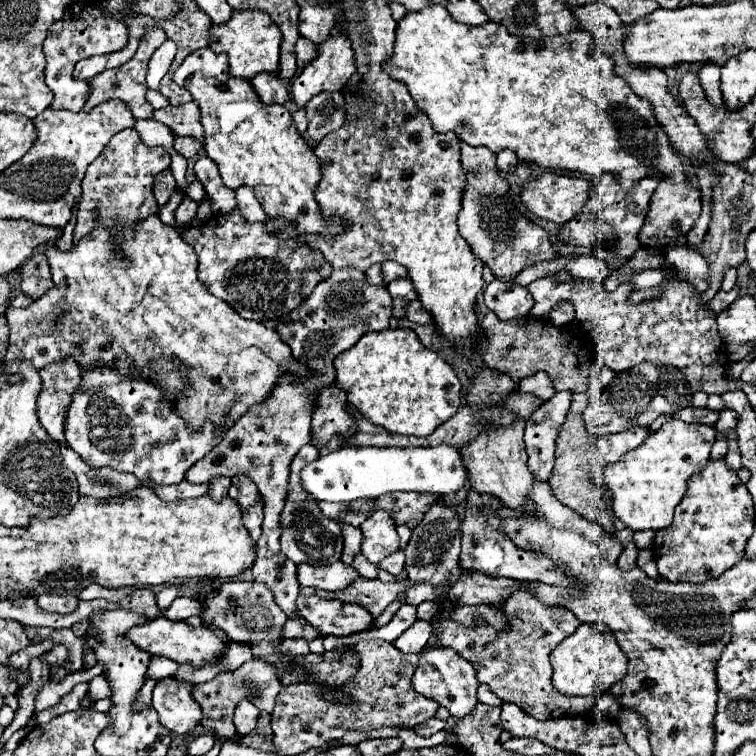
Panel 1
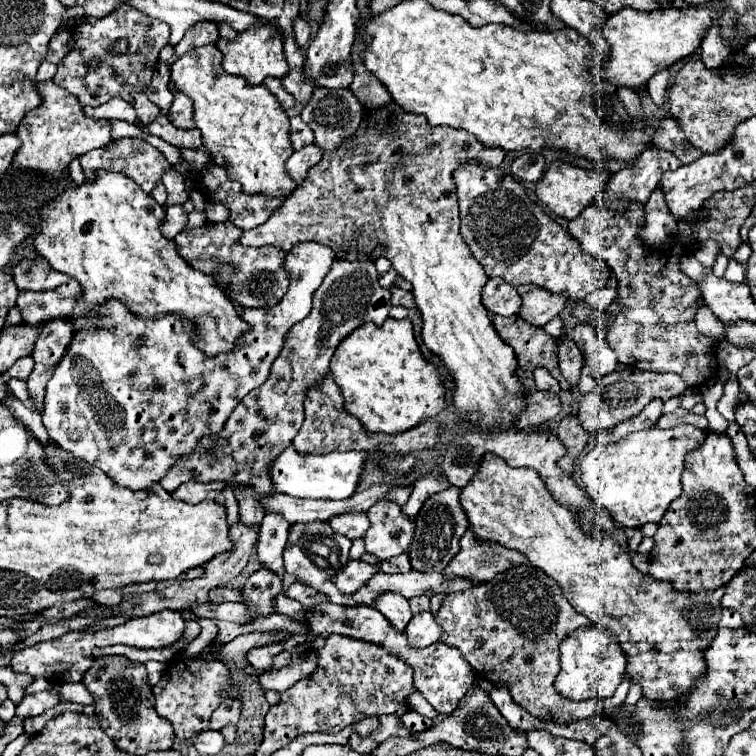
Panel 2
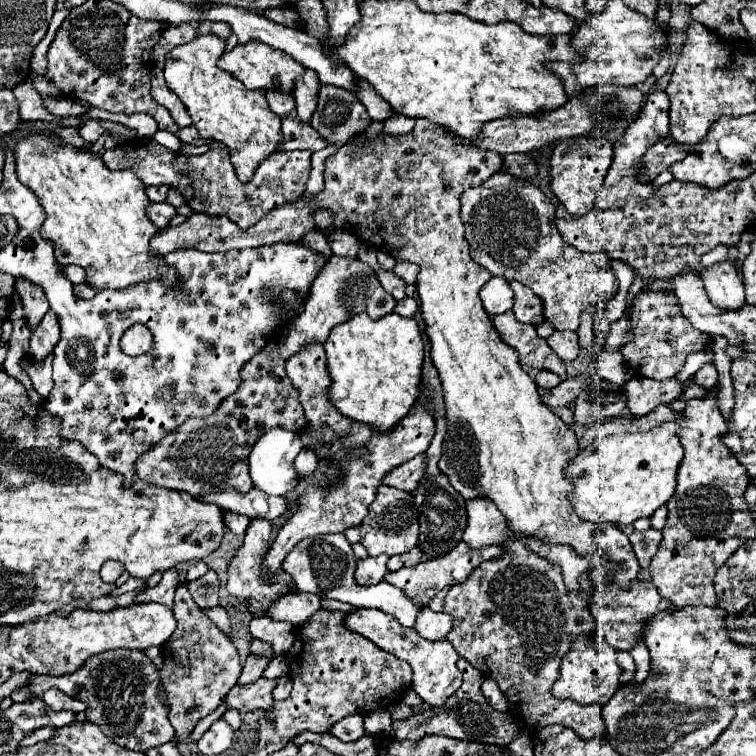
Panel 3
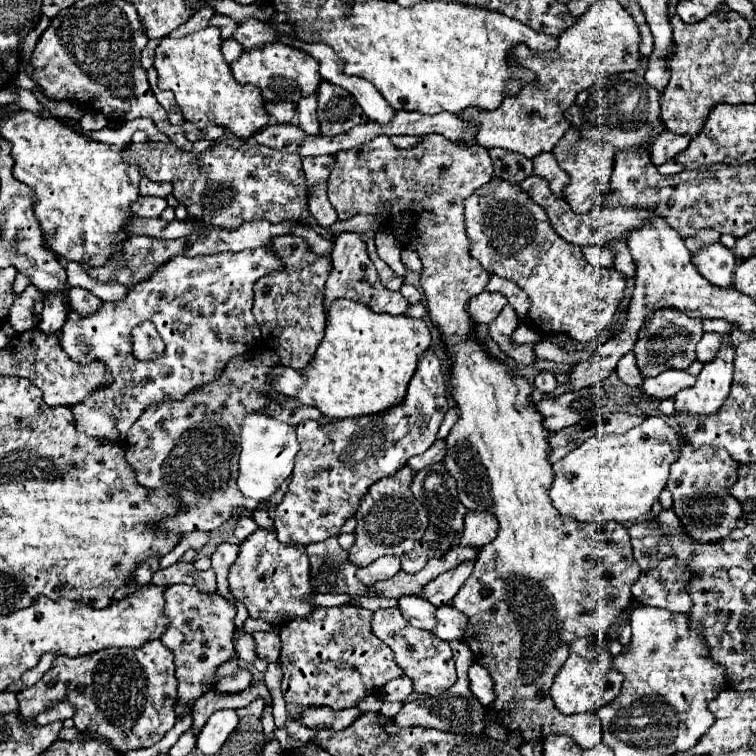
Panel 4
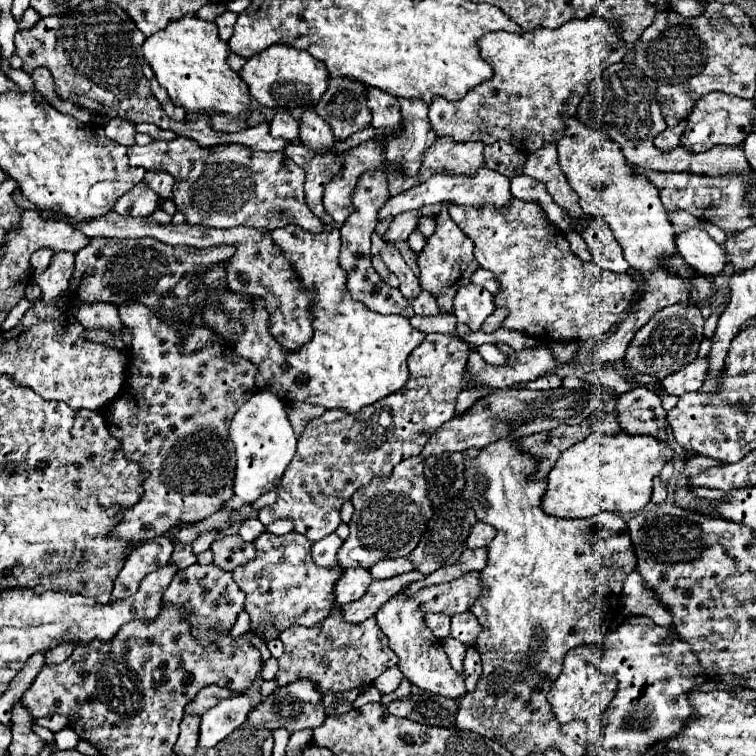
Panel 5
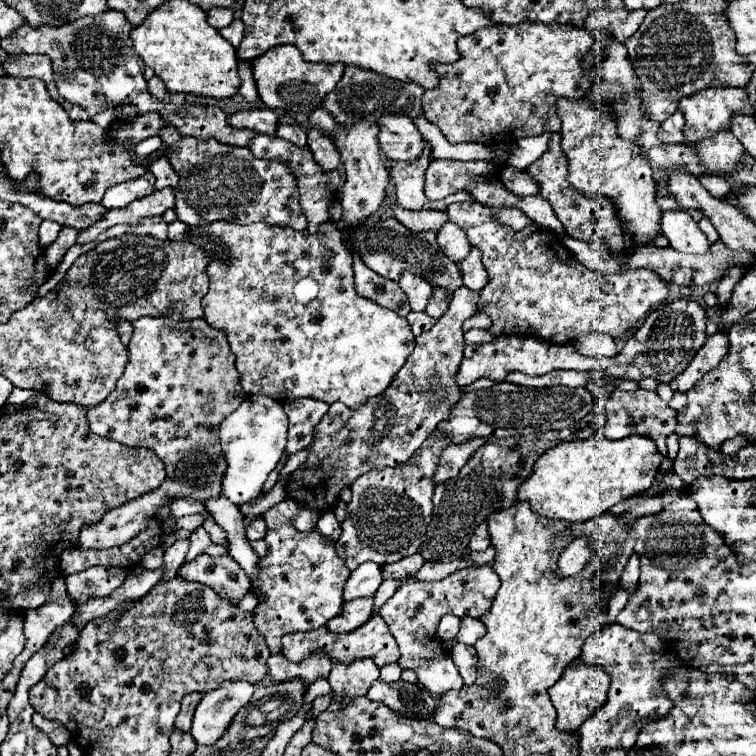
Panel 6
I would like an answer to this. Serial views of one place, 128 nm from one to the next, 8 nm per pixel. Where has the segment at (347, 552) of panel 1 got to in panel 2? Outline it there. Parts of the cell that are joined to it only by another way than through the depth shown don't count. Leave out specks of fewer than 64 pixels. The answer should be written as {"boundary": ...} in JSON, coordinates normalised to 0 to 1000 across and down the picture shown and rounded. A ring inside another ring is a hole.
{"boundary":[[[460,677],[452,683],[439,683],[437,688],[431,688],[442,704],[455,706],[458,712],[474,712],[481,709],[481,704],[489,696],[489,688],[484,683],[484,677]]]}

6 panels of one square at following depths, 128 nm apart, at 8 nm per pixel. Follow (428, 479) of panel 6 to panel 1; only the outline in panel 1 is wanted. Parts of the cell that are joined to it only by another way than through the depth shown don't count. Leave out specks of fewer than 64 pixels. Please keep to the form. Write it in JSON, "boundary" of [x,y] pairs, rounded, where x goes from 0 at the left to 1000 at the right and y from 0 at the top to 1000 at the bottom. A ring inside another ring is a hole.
{"boundary":[[[495,675],[476,698],[481,706],[479,733],[492,746],[500,746],[511,735],[529,728],[529,709],[524,704],[521,685],[513,675]]]}

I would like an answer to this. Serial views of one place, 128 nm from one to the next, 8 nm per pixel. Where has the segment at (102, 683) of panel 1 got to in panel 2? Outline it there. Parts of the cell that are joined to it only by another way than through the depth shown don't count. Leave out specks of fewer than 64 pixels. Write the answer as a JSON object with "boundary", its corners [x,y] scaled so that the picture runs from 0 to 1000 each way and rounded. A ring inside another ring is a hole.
{"boundary":[[[71,905],[69,913],[77,918],[79,929],[101,929],[108,934],[122,931],[122,918],[111,910],[111,905]]]}

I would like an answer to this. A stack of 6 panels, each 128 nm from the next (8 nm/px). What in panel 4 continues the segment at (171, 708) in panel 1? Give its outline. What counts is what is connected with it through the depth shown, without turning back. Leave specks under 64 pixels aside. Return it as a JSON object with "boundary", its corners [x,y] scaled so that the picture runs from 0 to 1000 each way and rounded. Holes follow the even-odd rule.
{"boundary":[[[228,772],[220,780],[220,802],[217,815],[222,820],[222,831],[214,839],[214,852],[230,862],[233,873],[233,897],[235,897],[235,947],[251,937],[265,918],[270,918],[272,905],[280,902],[280,892],[286,881],[304,873],[310,868],[307,839],[310,839],[310,815],[312,799],[291,788],[288,783],[265,783],[259,775],[249,772]]]}

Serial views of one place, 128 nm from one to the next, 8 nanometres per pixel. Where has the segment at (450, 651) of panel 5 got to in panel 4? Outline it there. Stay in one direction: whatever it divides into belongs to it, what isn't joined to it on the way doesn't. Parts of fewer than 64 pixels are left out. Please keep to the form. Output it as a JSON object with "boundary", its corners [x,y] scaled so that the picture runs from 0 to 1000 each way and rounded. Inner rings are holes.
{"boundary":[[[601,847],[595,849],[598,857],[599,873],[602,876],[606,898],[603,905],[587,915],[585,921],[563,921],[548,929],[537,929],[532,934],[532,939],[521,947],[521,955],[529,960],[563,960],[563,963],[577,963],[585,968],[603,968],[603,971],[638,971],[640,966],[640,934],[624,921],[622,910],[619,910],[619,884],[627,876],[624,860],[619,860],[619,852],[611,847]]]}

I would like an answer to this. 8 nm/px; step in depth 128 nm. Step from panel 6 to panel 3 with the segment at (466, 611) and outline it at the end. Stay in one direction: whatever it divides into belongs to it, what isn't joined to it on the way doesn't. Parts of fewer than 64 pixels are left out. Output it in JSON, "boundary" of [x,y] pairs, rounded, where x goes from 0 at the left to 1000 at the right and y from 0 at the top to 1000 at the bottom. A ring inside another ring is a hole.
{"boundary":[[[481,804],[458,815],[458,831],[468,833],[468,836],[476,836],[479,841],[492,847],[505,860],[526,868],[529,873],[537,873],[548,886],[545,913],[561,929],[566,929],[571,934],[585,934],[590,929],[590,923],[608,910],[611,892],[603,884],[606,865],[593,847],[585,847],[585,849],[561,847],[558,841],[553,841],[553,836],[548,836],[548,831],[529,828],[521,815],[516,815],[511,810],[503,810],[503,807],[481,807]]]}

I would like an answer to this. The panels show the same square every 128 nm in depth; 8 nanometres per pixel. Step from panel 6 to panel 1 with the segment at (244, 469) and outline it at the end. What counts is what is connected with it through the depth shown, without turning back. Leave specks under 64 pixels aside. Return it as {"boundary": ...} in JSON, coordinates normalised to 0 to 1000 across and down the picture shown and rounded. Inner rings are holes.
{"boundary":[[[585,587],[574,593],[450,593],[439,601],[426,601],[421,608],[410,611],[397,624],[399,646],[407,656],[415,661],[431,661],[431,664],[466,664],[471,659],[500,659],[511,651],[532,648],[532,651],[574,651],[574,653],[590,653],[590,651],[606,651],[616,635],[616,622],[608,611],[608,598]]]}

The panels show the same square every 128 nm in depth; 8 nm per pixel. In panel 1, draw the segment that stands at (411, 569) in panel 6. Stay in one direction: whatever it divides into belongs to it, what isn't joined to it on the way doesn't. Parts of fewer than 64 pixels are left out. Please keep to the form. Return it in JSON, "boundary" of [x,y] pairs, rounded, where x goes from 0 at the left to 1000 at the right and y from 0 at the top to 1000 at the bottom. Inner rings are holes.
{"boundary":[[[447,743],[439,749],[429,751],[413,751],[410,746],[397,746],[394,749],[394,770],[397,775],[413,775],[418,780],[437,780],[447,783],[455,780],[471,767],[476,759],[468,749]]]}

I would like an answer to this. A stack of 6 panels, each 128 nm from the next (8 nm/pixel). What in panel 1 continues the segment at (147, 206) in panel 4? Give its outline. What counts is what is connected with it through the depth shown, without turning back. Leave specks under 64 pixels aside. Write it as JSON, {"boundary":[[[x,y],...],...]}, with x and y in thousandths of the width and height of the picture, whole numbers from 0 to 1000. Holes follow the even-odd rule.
{"boundary":[[[243,262],[241,270],[235,272],[235,278],[230,280],[230,291],[233,291],[233,299],[235,299],[238,307],[246,304],[246,299],[251,299],[251,294],[257,291],[257,286],[259,286],[259,275],[262,275],[262,270],[254,267],[251,262]]]}

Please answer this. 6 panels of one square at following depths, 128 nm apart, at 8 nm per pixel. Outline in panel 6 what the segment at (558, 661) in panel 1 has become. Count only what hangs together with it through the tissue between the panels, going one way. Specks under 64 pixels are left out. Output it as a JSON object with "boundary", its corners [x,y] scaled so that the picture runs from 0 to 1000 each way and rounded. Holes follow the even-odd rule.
{"boundary":[[[762,873],[759,881],[751,881],[741,899],[725,910],[730,934],[735,937],[738,947],[735,947],[735,963],[741,968],[762,968],[767,963],[767,958],[802,926],[802,915],[807,907],[807,894],[799,884],[788,884],[788,881],[775,881],[772,876]]]}

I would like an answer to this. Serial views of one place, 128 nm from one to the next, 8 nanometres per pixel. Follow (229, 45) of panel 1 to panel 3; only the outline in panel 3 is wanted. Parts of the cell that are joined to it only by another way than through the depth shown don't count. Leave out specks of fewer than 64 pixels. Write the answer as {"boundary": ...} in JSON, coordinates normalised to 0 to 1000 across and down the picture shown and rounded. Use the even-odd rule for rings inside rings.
{"boundary":[[[341,53],[328,56],[328,58],[315,58],[310,66],[296,69],[288,79],[288,87],[299,95],[304,95],[310,103],[315,103],[328,119],[362,119],[362,122],[376,122],[386,124],[389,122],[389,108],[402,98],[402,87],[392,79],[386,79],[381,71],[373,66],[357,63],[352,58],[344,58]]]}

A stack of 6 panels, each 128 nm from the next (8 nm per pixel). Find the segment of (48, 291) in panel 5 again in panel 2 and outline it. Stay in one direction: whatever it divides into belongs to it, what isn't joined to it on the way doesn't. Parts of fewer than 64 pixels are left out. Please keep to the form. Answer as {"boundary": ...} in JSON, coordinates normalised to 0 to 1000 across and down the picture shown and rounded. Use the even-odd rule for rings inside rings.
{"boundary":[[[69,421],[58,429],[45,455],[42,474],[48,481],[34,505],[42,526],[48,529],[50,545],[58,529],[58,508],[63,505],[63,497],[69,497],[69,487],[77,481],[79,471],[85,471],[85,460],[90,458],[93,447],[95,447],[95,426],[90,426],[87,421]]]}

